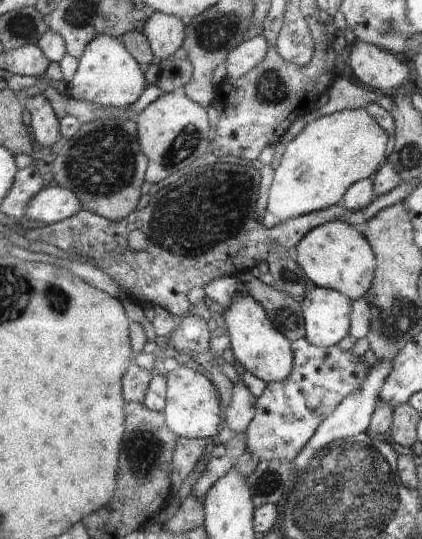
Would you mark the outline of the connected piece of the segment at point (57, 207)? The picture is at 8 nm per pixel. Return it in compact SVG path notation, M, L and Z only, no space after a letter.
M59 185L48 186L31 202L26 217L50 225L66 221L83 209L83 203L74 190Z

